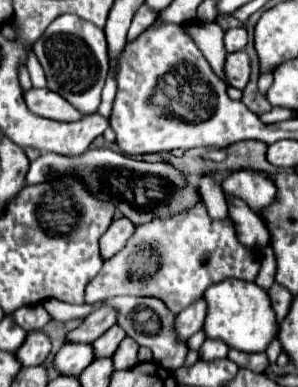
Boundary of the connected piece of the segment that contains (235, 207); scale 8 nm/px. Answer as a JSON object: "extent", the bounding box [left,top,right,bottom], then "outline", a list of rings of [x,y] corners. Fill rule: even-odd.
{"extent":[226,194,268,250],"outline":[[[226,194],[228,202],[228,212],[232,218],[232,224],[236,226],[236,236],[246,244],[246,246],[260,246],[260,250],[268,244],[268,232],[266,224],[262,218],[238,196]]]}

